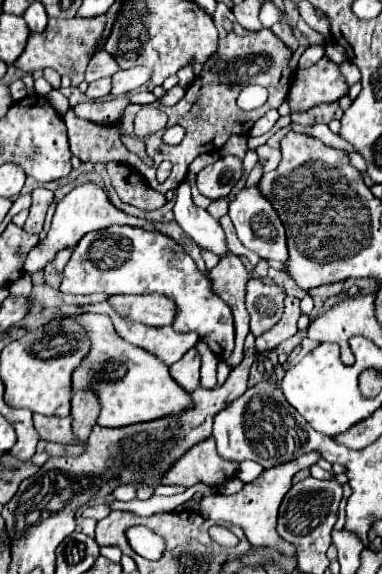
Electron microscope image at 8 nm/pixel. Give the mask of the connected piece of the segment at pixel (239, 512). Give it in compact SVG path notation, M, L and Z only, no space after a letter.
M312 451L312 453L306 453L306 455L298 457L298 459L294 459L294 461L288 461L288 463L282 463L278 467L266 469L256 481L246 483L244 489L240 493L236 493L236 495L210 495L210 497L204 497L202 507L200 507L200 515L208 517L212 521L232 521L234 525L240 525L244 529L244 535L246 535L246 539L250 541L252 547L272 547L272 549L280 551L284 557L296 557L294 545L284 541L276 531L276 515L278 515L278 507L280 507L284 495L288 493L288 489L292 485L292 477L300 469L314 465L318 459L320 459L320 453Z

